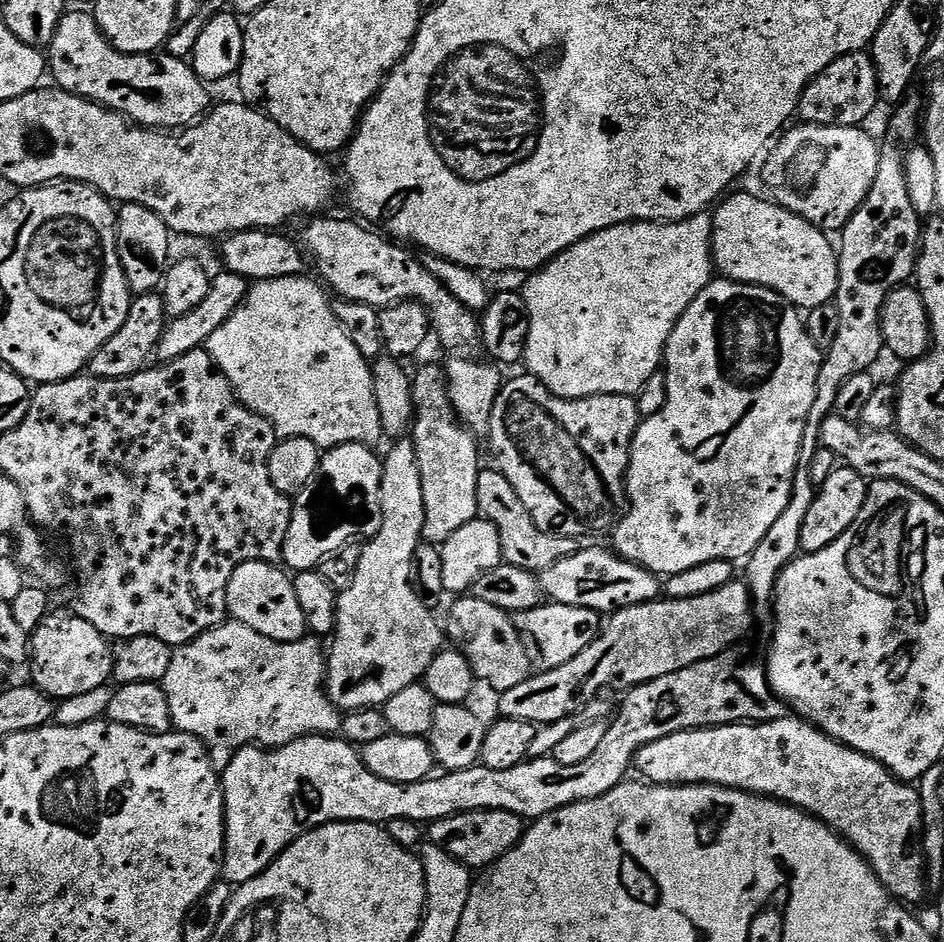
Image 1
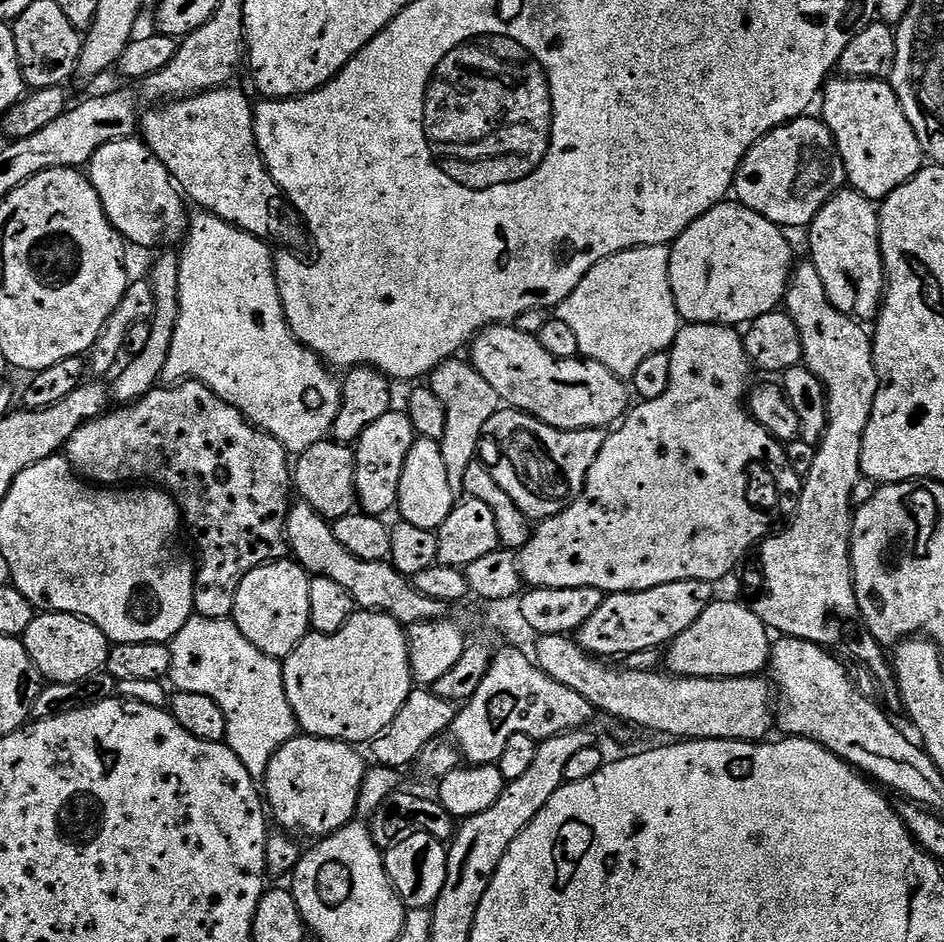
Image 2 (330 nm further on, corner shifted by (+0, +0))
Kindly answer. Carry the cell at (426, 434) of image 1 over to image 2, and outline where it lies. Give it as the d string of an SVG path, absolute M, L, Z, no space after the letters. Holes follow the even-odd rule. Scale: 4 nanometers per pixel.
M464 358L447 360L430 373L430 381L432 380L430 391L435 403L441 404L446 410L446 434L441 438L439 444L442 450L442 459L446 462L446 475L450 477L450 486L453 493L456 494L464 492L466 470L477 459L482 438L482 426L486 426L486 422L490 422L490 418L494 418L494 414L502 407L500 395L496 393L494 386L490 386L490 382L486 382L486 378L482 378L482 374L478 374L478 370L472 367L467 359L460 359Z

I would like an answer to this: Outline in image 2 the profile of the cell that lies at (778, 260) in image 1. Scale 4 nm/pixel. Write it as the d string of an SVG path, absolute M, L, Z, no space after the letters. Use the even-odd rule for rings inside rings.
M722 202L714 206L702 218L698 218L685 232L670 245L670 286L674 290L674 302L678 306L678 314L681 321L689 324L727 324L729 326L747 326L752 321L762 318L762 314L770 314L777 311L783 305L784 295L788 292L788 286L794 271L794 259L792 260L792 244L787 240L785 229L780 228L770 218L762 218L754 210L747 208L739 202Z

